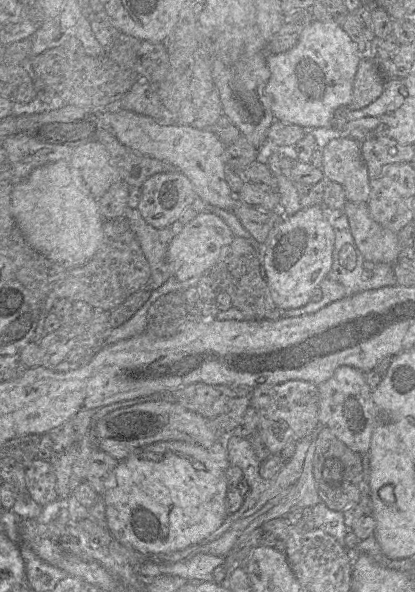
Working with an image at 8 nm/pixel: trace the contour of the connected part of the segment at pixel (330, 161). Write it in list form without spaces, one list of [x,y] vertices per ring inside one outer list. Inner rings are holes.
[[[349,137],[330,140],[322,149],[324,178],[339,183],[346,192],[347,201],[367,202],[370,192],[370,178],[361,155],[360,143]]]

